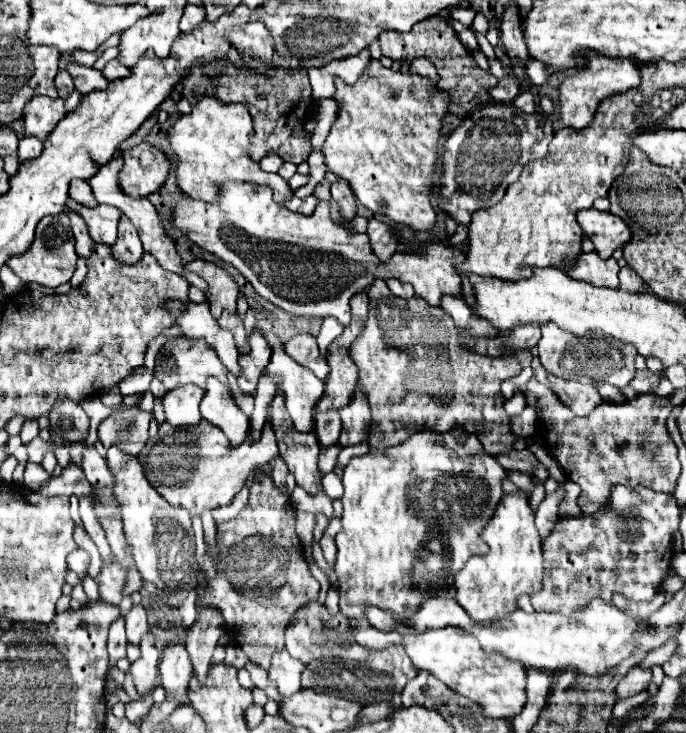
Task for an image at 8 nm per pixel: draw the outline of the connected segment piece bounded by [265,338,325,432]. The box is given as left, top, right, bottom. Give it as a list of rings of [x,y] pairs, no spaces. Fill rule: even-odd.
[[[269,338],[269,346],[273,350],[271,362],[265,368],[267,376],[279,376],[279,388],[285,398],[285,406],[297,430],[313,430],[311,408],[321,398],[325,384],[309,372],[309,368],[299,366],[283,348],[279,338]]]

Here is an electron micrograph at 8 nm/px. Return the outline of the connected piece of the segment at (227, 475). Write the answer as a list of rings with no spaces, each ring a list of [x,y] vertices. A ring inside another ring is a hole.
[[[271,420],[261,428],[261,436],[253,438],[253,430],[247,432],[245,442],[231,446],[227,436],[215,426],[215,432],[203,434],[197,440],[179,442],[171,436],[149,440],[147,446],[139,452],[139,460],[147,480],[153,484],[161,496],[171,504],[181,504],[191,510],[215,508],[229,504],[233,496],[243,488],[245,480],[261,466],[269,464],[279,456],[277,440],[273,434]]]

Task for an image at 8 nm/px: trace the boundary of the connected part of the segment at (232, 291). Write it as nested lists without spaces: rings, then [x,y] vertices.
[[[193,260],[193,262],[185,264],[185,268],[199,274],[207,282],[209,308],[215,318],[219,318],[223,310],[235,312],[239,290],[237,290],[237,284],[233,282],[233,278],[223,268],[213,266],[211,262],[205,262],[205,260]]]

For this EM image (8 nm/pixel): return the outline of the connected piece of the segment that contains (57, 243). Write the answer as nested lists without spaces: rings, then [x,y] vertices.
[[[61,212],[57,216],[45,216],[35,232],[35,242],[31,244],[29,252],[25,252],[25,256],[17,256],[13,260],[9,260],[9,268],[23,280],[23,282],[37,282],[45,288],[57,288],[59,284],[69,282],[69,278],[75,272],[75,240],[71,234],[71,226],[69,226],[69,216],[67,212]]]

